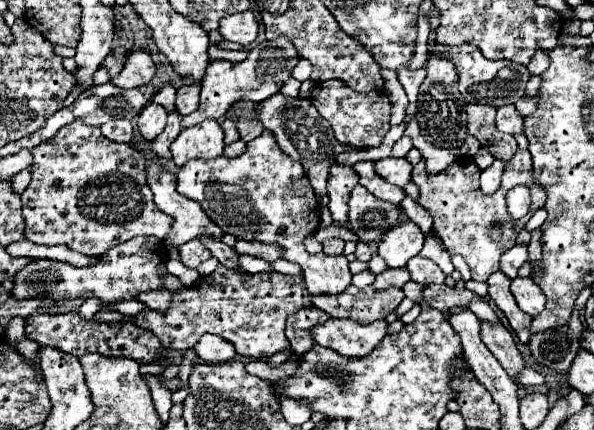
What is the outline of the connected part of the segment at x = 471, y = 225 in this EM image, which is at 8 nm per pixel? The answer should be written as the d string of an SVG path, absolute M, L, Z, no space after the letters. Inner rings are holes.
M519 149L515 153L515 157L509 163L505 163L501 187L493 195L481 193L479 169L469 159L455 161L453 165L449 165L443 173L435 175L435 177L427 175L425 165L419 163L413 167L411 181L419 187L417 203L423 205L433 215L435 235L443 241L449 255L461 255L467 261L471 275L477 281L487 281L487 277L491 273L499 271L501 255L515 245L519 229L525 227L525 223L537 209L545 207L545 199L547 199L547 193L543 193L543 189L539 189L539 185L535 185L535 181L531 181L531 155L523 149ZM515 185L527 185L531 189L531 199L533 199L529 213L521 219L511 219L511 215L507 213L507 203L505 203L507 191Z

